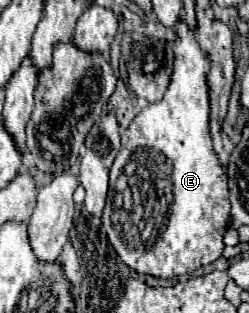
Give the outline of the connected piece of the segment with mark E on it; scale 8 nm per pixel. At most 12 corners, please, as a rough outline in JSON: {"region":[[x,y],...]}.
{"region":[[182,20],[122,132],[102,226],[138,274],[216,262],[230,218],[210,60]]}

